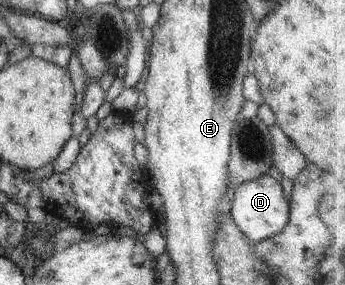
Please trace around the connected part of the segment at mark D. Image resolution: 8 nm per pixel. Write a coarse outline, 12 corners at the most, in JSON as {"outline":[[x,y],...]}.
{"outline":[[269,173],[234,190],[229,216],[251,242],[287,226],[290,204]]}

